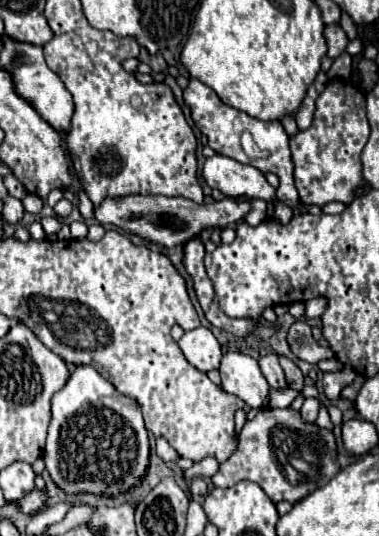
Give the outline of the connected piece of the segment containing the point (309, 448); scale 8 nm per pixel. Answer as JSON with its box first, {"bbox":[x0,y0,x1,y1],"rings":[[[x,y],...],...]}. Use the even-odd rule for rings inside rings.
{"bbox":[211,409,339,503],"rings":[[[271,409],[259,411],[241,429],[241,441],[235,453],[219,465],[219,471],[211,477],[215,487],[231,487],[237,481],[249,479],[261,485],[273,503],[289,501],[299,503],[311,491],[327,485],[339,473],[335,437],[327,429],[319,429],[315,423],[303,423],[299,411]]]}

